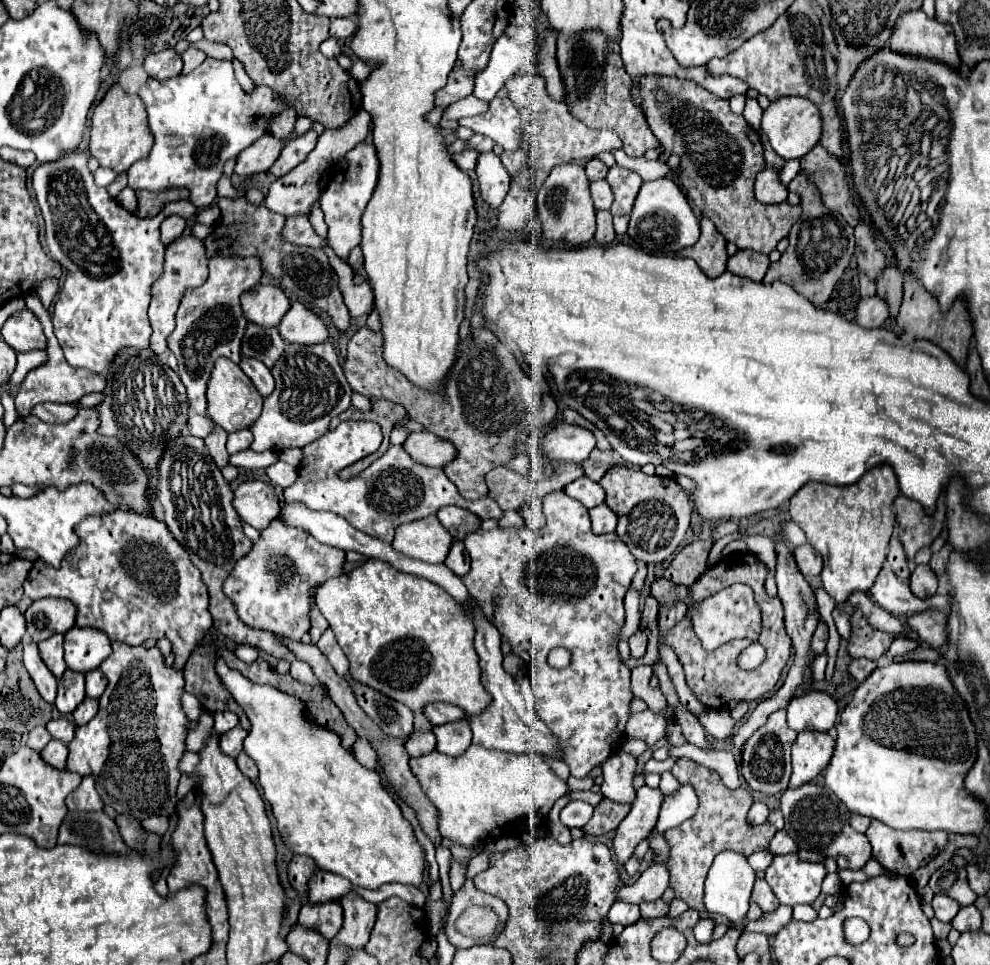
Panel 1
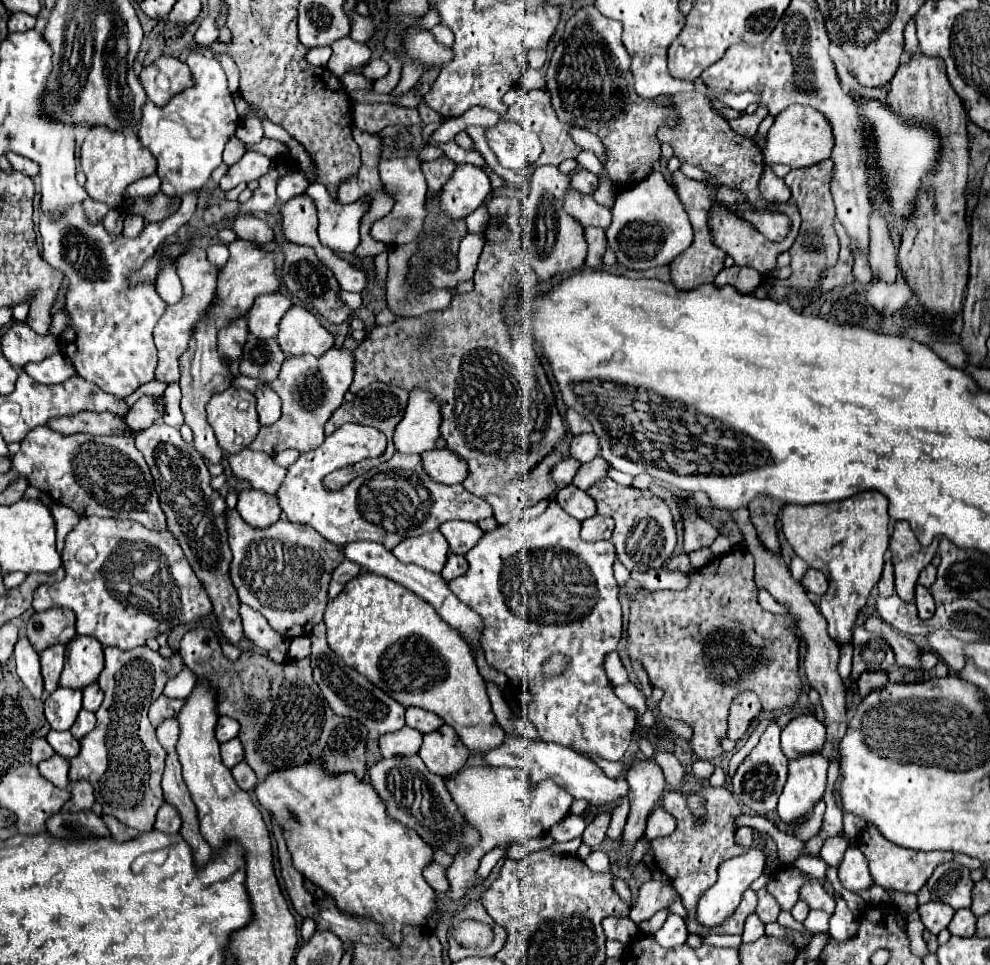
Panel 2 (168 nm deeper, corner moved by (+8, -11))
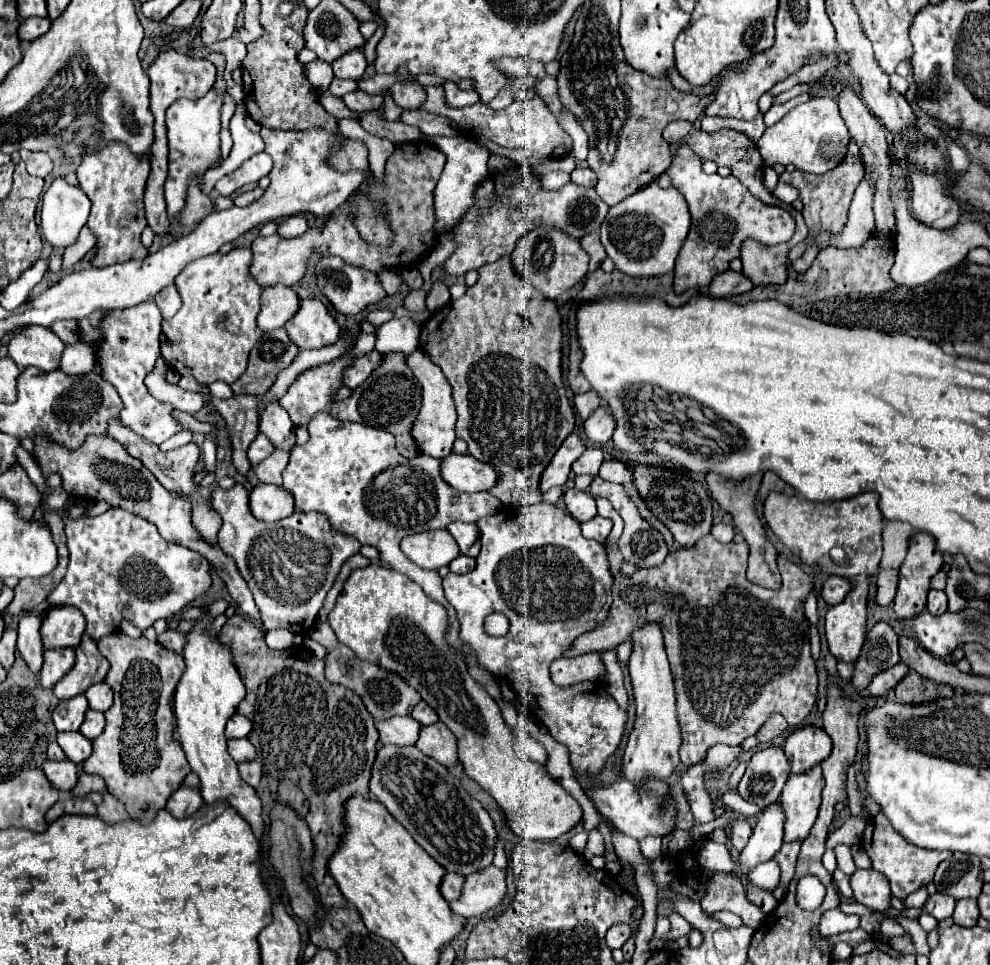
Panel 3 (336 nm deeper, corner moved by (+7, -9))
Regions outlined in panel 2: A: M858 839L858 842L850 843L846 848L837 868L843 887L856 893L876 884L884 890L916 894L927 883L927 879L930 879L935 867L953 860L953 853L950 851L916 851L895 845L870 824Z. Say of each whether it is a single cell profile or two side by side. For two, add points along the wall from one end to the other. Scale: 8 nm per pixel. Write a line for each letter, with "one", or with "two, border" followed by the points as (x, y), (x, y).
A: two, border (856, 843), (866, 860), (869, 875), (874, 883)

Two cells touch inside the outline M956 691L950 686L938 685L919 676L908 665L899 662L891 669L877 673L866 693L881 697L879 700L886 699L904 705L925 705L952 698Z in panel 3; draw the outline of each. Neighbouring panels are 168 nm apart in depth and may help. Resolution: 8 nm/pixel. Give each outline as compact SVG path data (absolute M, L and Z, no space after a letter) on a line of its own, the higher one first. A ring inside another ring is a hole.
M899 662L899 664L894 665L891 669L877 673L877 675L873 677L871 684L869 684L866 693L871 693L873 697L881 697L879 700L883 700L886 698L888 692L890 692L890 689L894 689L909 673L909 666Z
M910 670L894 689L890 689L885 699L904 705L925 705L952 698L956 691L950 686L935 684Z

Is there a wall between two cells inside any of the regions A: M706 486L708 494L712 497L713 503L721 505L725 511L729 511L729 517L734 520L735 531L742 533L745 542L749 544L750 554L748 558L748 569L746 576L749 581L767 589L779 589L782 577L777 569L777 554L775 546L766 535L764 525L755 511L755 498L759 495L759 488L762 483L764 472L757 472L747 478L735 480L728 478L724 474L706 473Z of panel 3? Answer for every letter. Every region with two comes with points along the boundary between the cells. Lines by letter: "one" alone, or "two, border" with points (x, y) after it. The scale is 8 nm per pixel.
A: one

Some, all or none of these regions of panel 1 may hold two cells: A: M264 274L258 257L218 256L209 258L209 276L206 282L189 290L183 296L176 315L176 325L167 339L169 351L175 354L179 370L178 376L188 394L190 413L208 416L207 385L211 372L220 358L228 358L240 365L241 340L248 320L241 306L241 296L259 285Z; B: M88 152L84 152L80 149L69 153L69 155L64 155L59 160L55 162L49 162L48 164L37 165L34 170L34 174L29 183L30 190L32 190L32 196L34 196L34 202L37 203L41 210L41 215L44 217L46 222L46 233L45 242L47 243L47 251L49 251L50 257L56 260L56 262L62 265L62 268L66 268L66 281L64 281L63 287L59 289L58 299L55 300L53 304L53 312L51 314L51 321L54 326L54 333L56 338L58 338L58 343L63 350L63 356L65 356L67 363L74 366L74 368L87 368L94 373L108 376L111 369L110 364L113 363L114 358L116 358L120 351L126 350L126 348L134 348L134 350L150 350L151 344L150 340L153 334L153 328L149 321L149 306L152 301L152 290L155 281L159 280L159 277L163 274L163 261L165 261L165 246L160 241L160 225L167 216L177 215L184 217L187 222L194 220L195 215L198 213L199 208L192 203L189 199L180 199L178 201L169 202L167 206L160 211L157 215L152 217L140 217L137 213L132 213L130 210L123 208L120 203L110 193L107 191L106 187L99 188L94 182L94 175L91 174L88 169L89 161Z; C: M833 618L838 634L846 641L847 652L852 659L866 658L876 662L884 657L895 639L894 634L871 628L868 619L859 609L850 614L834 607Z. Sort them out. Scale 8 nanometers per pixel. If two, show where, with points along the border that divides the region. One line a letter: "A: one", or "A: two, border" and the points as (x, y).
A: one
B: one
C: two, border (851, 614), (850, 636), (846, 642)

